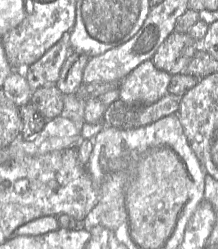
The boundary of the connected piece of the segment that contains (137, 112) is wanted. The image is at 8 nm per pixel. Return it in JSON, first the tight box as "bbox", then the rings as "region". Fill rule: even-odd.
{"bbox":[104,93,181,130],"region":[[[167,93],[150,105],[130,105],[117,99],[104,112],[105,127],[131,130],[152,124],[168,115],[177,114],[181,96]]]}

